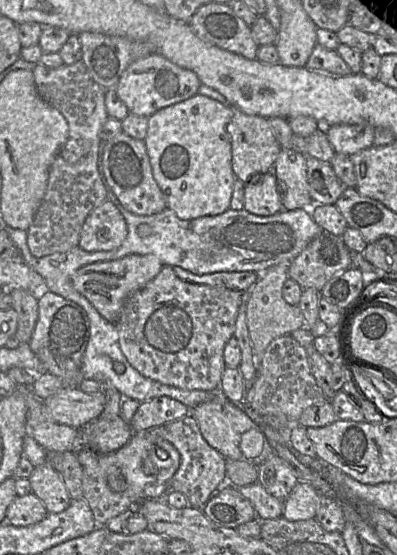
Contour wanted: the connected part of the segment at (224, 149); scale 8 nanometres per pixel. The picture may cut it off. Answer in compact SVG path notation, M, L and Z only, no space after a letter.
M196 94L193 97L178 102L166 108L163 108L149 117L149 127L145 141L147 152L150 158L150 163L153 170L153 176L159 185L160 189L166 196L168 207L172 209L176 215L182 220L191 220L203 216L216 216L220 215L230 208L234 184L236 182L236 175L232 166L232 143L230 135L227 131L227 126L233 117L232 106L224 105L219 101L207 97L202 94Z

